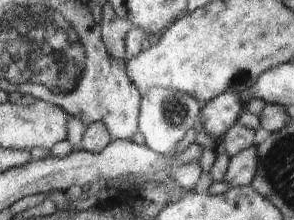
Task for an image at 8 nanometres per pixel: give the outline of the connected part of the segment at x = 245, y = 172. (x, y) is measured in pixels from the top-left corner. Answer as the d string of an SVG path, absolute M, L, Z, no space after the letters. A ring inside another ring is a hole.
M250 145L245 151L229 159L229 167L224 180L230 188L250 186L257 177L257 167L260 161L258 145Z

